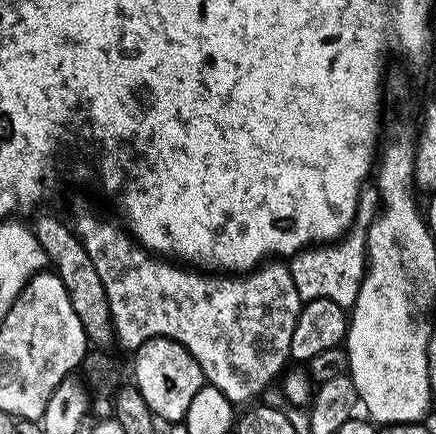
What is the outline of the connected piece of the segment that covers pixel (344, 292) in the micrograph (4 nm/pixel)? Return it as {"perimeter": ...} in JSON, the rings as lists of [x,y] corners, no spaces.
{"perimeter":[[[366,183],[360,188],[358,209],[351,230],[335,244],[321,244],[315,249],[305,249],[299,255],[291,256],[290,270],[294,277],[294,289],[298,289],[301,300],[329,299],[338,301],[346,309],[356,303],[360,280],[367,267],[368,226],[379,214],[380,194],[375,184]]]}

